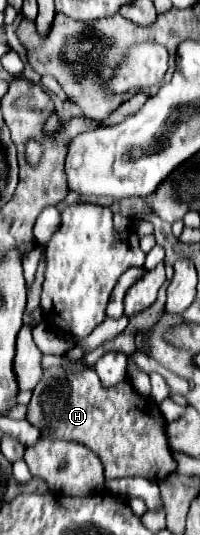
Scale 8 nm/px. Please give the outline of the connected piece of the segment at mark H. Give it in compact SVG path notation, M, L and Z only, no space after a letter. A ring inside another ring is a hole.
M51 367L43 371L41 381L33 389L27 421L39 427L45 437L75 441L89 447L101 459L105 479L139 475L161 481L175 471L175 461L169 453L165 419L159 417L159 413L159 405L139 395L129 381L105 389L91 369L73 375L65 369Z

